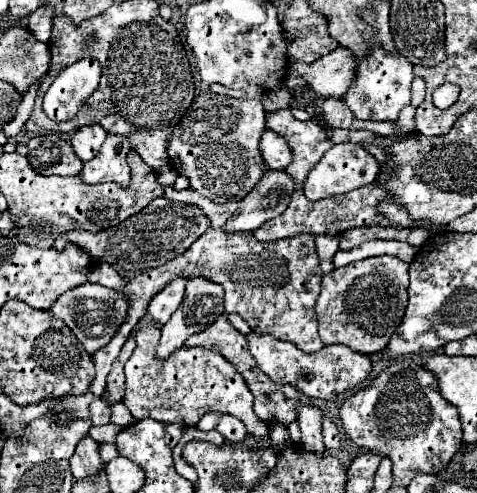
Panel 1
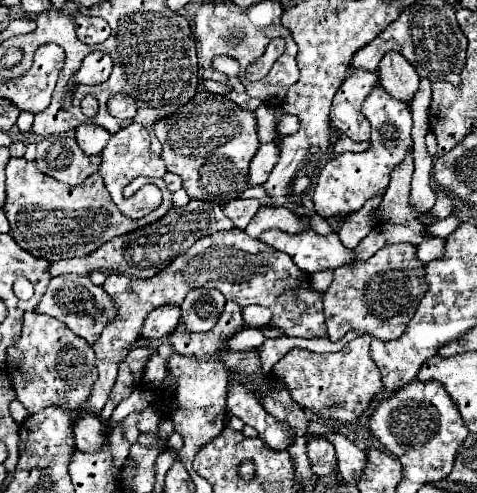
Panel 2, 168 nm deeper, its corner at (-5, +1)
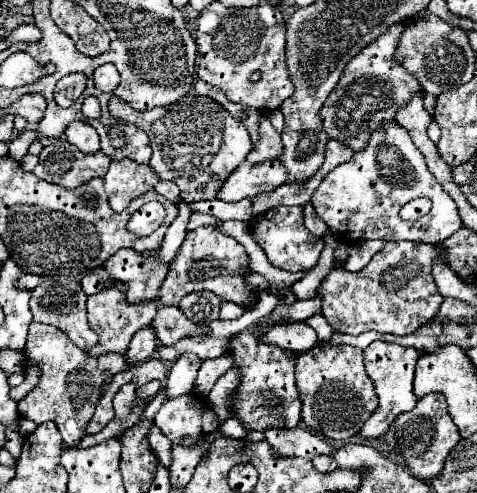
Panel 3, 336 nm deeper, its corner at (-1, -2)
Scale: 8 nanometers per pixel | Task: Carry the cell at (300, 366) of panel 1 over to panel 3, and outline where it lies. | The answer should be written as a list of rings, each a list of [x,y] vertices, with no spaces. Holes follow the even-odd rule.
[[[320,341],[296,359],[296,385],[302,399],[302,421],[332,441],[356,435],[378,407],[372,379],[364,371],[362,349],[352,345],[330,345]]]

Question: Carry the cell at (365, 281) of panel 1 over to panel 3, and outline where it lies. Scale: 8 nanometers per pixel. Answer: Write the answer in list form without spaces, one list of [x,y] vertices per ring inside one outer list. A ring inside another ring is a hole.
[[[414,241],[386,243],[362,271],[348,273],[338,267],[322,279],[318,287],[318,295],[322,297],[322,315],[334,331],[348,335],[360,335],[364,331],[394,335],[414,333],[436,317],[444,301],[432,277],[432,265],[438,257],[448,263],[444,245]]]

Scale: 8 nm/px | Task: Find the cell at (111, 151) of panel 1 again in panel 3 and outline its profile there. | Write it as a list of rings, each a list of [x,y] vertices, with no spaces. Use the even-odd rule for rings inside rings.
[[[132,159],[112,161],[104,177],[104,187],[108,191],[110,207],[116,213],[122,213],[130,205],[132,199],[154,189],[156,183],[158,179],[154,171],[150,171],[148,165],[134,163]]]

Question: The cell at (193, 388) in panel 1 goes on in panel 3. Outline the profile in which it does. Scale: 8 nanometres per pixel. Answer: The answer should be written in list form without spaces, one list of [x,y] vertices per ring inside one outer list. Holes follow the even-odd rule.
[[[266,429],[266,441],[278,451],[282,457],[304,457],[314,459],[318,455],[330,455],[334,453],[334,447],[330,447],[324,439],[318,435],[306,431],[306,429]]]

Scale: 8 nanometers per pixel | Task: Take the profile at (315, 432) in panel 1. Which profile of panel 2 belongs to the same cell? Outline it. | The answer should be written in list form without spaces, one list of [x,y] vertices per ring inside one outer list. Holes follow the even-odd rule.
[[[314,436],[308,440],[308,458],[316,476],[328,476],[336,468],[334,444],[324,436]]]

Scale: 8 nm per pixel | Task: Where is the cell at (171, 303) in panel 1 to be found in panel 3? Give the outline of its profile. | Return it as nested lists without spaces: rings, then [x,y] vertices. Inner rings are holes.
[[[146,327],[146,331],[140,331],[138,335],[134,335],[128,351],[126,351],[126,369],[134,367],[136,363],[142,363],[146,359],[150,359],[150,355],[156,349],[156,335],[152,327]]]

